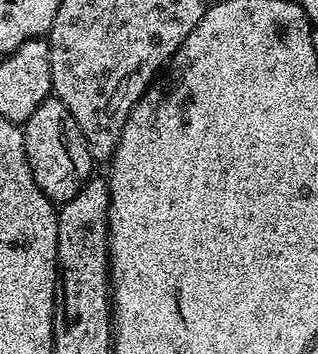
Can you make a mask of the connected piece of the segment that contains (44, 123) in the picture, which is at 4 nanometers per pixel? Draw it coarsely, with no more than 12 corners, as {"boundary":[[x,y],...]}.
{"boundary":[[49,97],[22,126],[32,176],[61,204],[96,166],[80,124]]}

